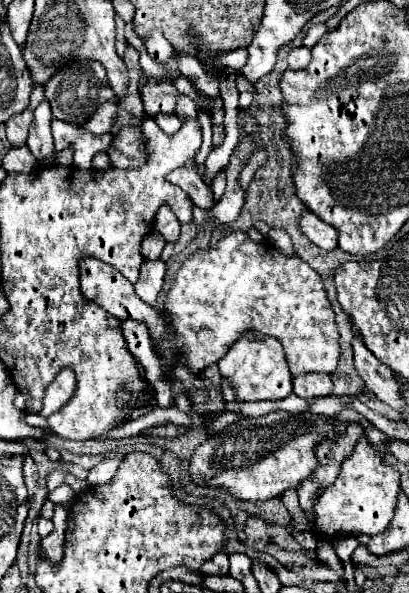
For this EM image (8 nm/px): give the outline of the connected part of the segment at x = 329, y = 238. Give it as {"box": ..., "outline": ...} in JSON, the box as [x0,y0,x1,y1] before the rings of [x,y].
{"box":[300,212,338,250],"outline":[[[304,212],[300,218],[300,230],[320,248],[334,250],[338,246],[338,232],[334,226],[326,224],[314,212]]]}

